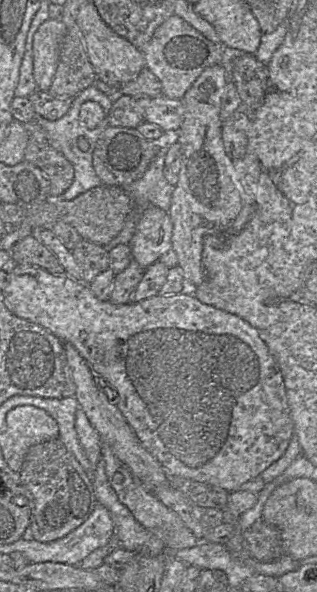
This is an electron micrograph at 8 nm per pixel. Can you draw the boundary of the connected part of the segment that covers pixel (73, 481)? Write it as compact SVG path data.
M58 438L30 447L19 473L21 482L33 496L27 534L38 542L63 538L83 524L98 503L93 483L72 452Z

